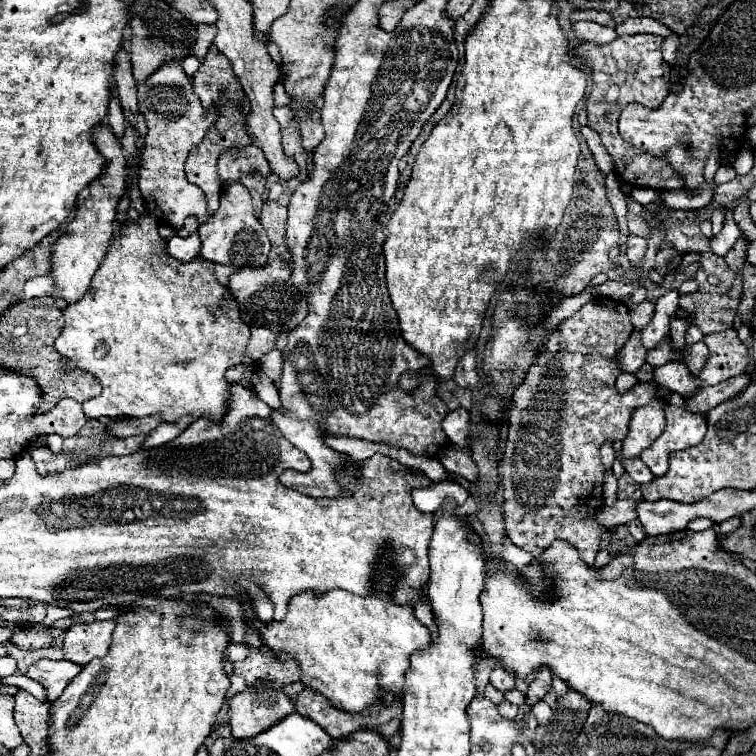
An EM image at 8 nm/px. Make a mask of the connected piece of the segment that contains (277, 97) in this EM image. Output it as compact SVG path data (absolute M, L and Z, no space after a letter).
M280 81L274 86L274 103L278 107L292 104L292 97L284 91L284 86Z

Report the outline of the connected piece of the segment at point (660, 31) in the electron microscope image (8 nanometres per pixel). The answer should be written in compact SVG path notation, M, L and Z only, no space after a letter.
M629 18L625 24L619 24L615 30L619 36L625 36L625 34L657 34L657 36L667 38L671 34L671 30L665 24L661 24L653 18L633 18L633 20Z

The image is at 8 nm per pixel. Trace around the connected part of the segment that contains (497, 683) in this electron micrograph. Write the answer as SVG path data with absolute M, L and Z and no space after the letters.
M495 666L493 672L491 672L491 684L497 690L507 692L507 690L515 688L515 676L511 676L507 670L501 670L501 666Z

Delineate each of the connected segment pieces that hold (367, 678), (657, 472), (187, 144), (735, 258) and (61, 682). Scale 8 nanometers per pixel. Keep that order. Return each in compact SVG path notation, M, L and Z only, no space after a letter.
M393 556L377 558L377 574L373 594L357 596L343 590L329 592L303 592L303 596L293 596L289 600L289 612L283 620L271 620L265 624L267 630L261 630L261 640L267 648L293 656L303 672L303 684L311 690L321 692L333 706L347 712L361 712L367 706L379 702L381 686L387 690L385 696L401 694L405 684L405 672L409 668L409 656L425 648L431 640L429 628L423 626L415 614L413 606L399 606L393 602L393 586L397 584L397 570L393 570Z
M667 406L665 416L667 416L665 432L647 450L641 452L641 460L649 466L653 476L663 476L667 472L665 462L671 452L687 450L699 444L707 430L705 418L689 414L683 408Z
M167 62L139 84L139 108L145 114L149 132L145 138L145 152L137 186L149 214L171 226L183 226L183 220L191 214L203 222L209 220L211 216L207 214L205 196L201 190L197 190L197 186L187 182L183 164L191 148L205 138L217 114L213 114L213 108L201 108L201 102L193 92L193 82L185 76L181 62Z
M741 234L741 236L737 238L737 242L733 244L733 248L727 252L725 262L727 262L733 270L739 270L739 268L745 264L745 252L747 252L747 246L749 246L747 236Z
M39 660L37 664L33 664L29 668L27 676L45 688L49 702L55 702L61 696L61 692L65 690L65 686L79 672L81 672L81 666L77 666L69 660Z

